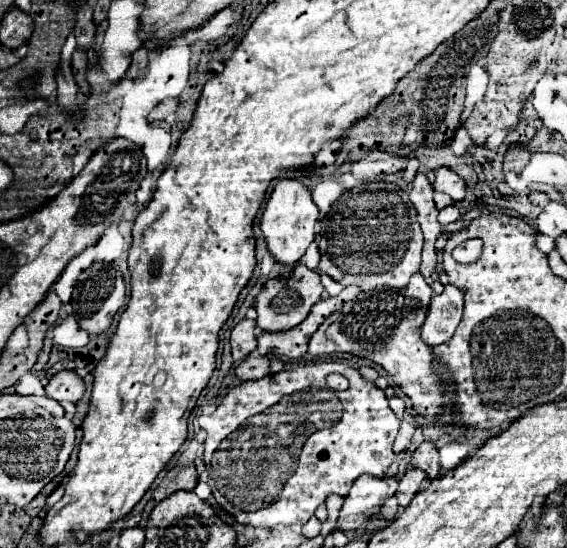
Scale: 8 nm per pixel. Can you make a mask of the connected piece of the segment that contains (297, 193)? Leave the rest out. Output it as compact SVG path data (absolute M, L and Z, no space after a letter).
M279 179L261 215L261 231L267 239L267 247L275 257L275 261L287 265L297 263L305 255L305 249L315 239L317 219L319 219L319 211L311 199L309 187L303 185L301 179Z

